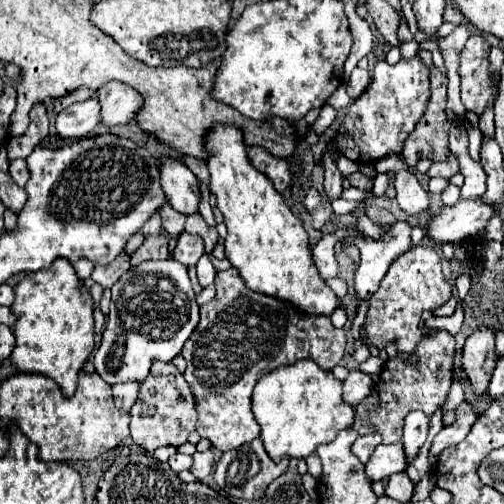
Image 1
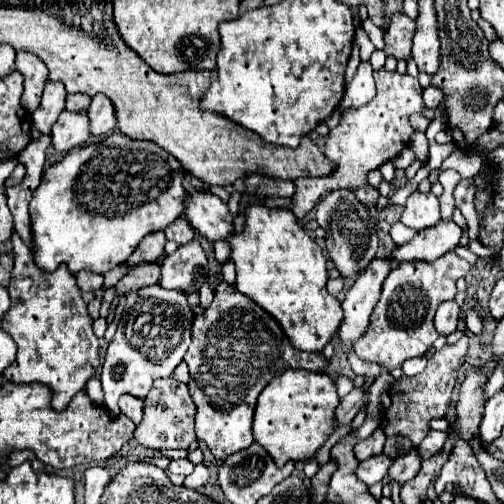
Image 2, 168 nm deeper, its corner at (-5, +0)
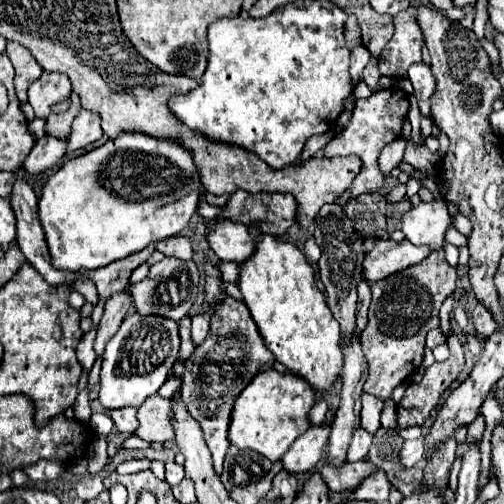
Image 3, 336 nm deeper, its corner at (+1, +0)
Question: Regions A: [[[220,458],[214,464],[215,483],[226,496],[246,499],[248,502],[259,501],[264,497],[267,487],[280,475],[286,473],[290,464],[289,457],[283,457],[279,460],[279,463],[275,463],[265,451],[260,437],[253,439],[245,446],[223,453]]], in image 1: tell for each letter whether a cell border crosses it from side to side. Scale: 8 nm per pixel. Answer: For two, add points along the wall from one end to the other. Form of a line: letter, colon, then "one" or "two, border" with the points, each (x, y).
A: one

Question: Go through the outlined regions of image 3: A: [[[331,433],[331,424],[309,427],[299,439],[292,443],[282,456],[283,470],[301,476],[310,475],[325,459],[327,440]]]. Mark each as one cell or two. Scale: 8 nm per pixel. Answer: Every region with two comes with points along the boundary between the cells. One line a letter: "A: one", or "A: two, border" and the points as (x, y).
A: one

